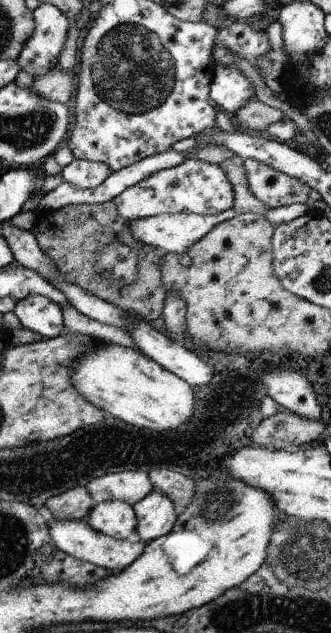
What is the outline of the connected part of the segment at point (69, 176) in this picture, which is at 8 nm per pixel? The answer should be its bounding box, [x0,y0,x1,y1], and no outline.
[62,159,112,189]

